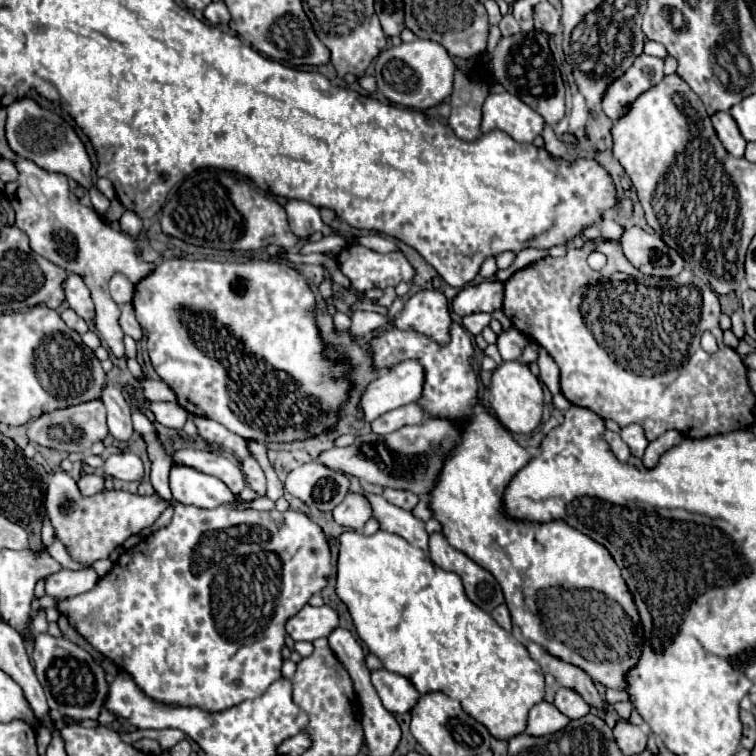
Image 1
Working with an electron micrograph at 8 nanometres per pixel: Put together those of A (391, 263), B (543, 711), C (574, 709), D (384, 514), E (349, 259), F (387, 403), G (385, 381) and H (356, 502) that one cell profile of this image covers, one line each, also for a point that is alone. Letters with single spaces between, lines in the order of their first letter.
A E
B
C
D
F G
H

